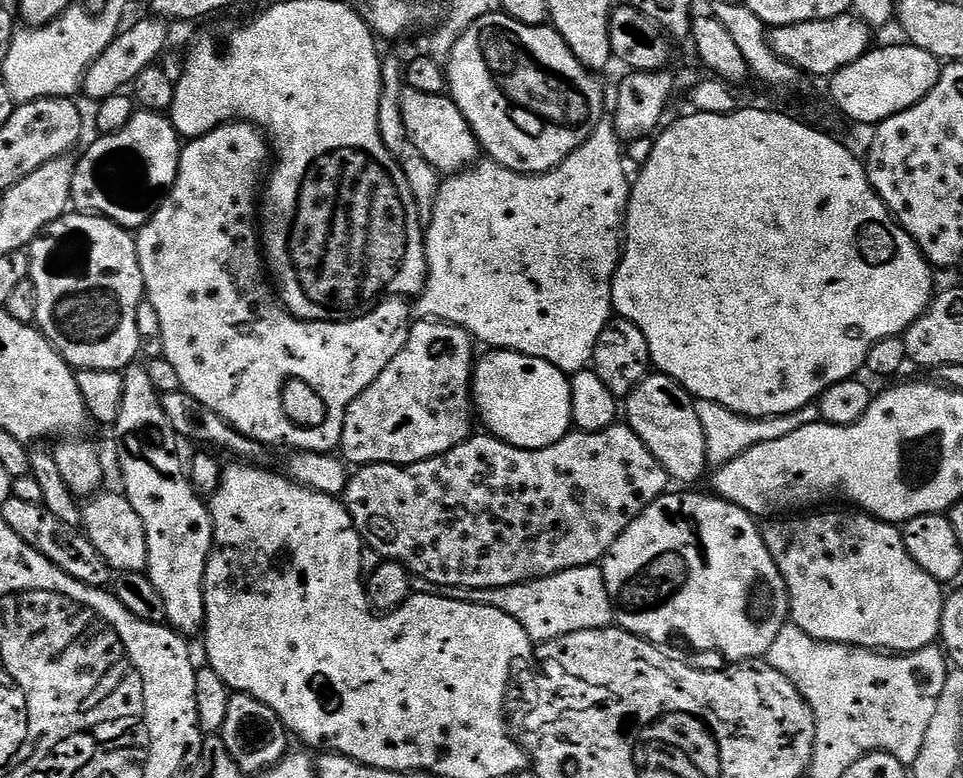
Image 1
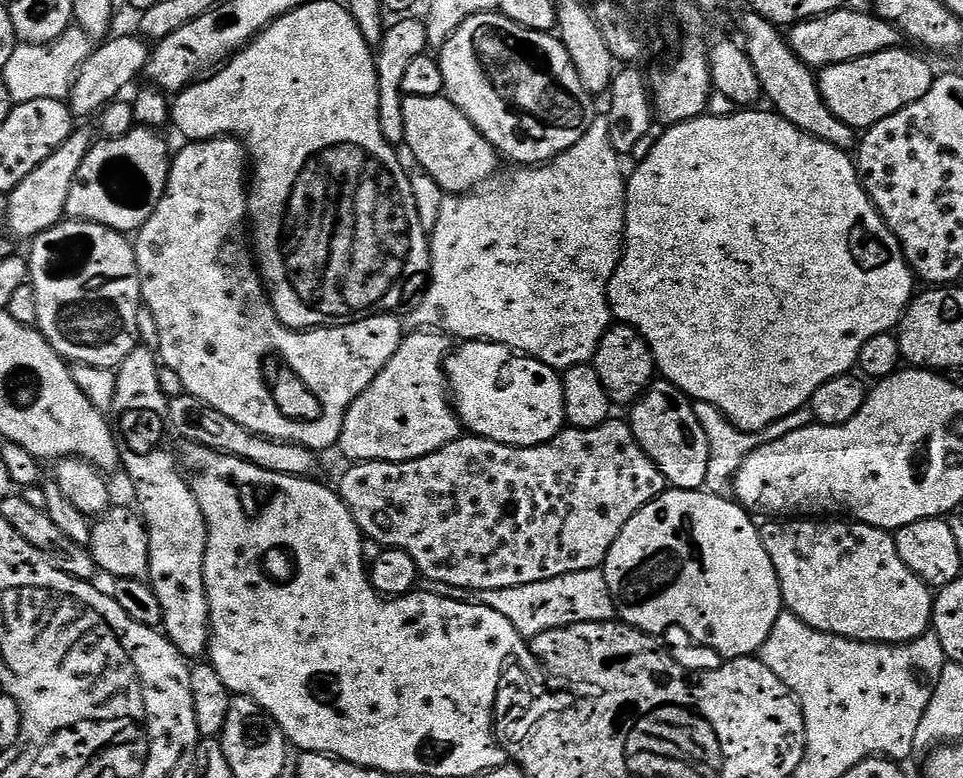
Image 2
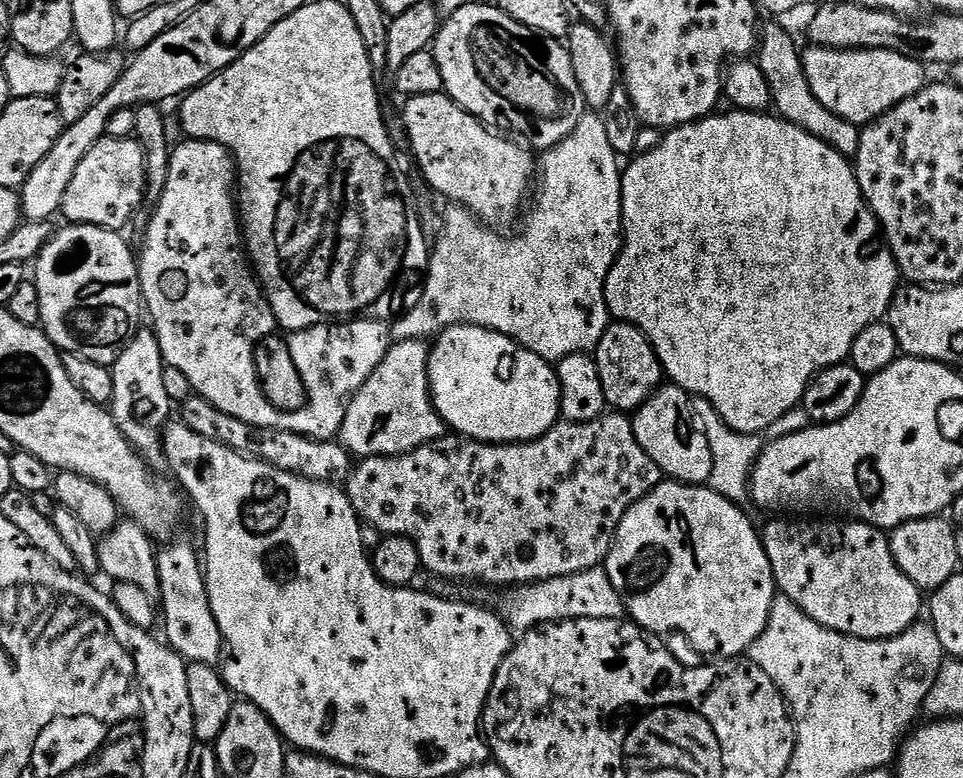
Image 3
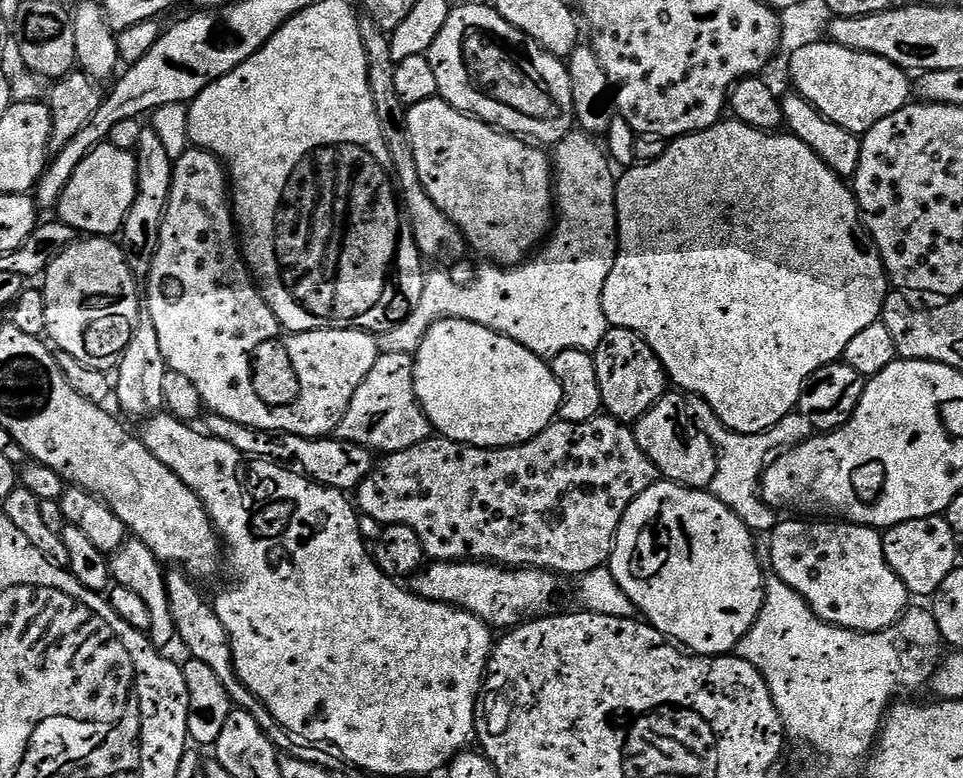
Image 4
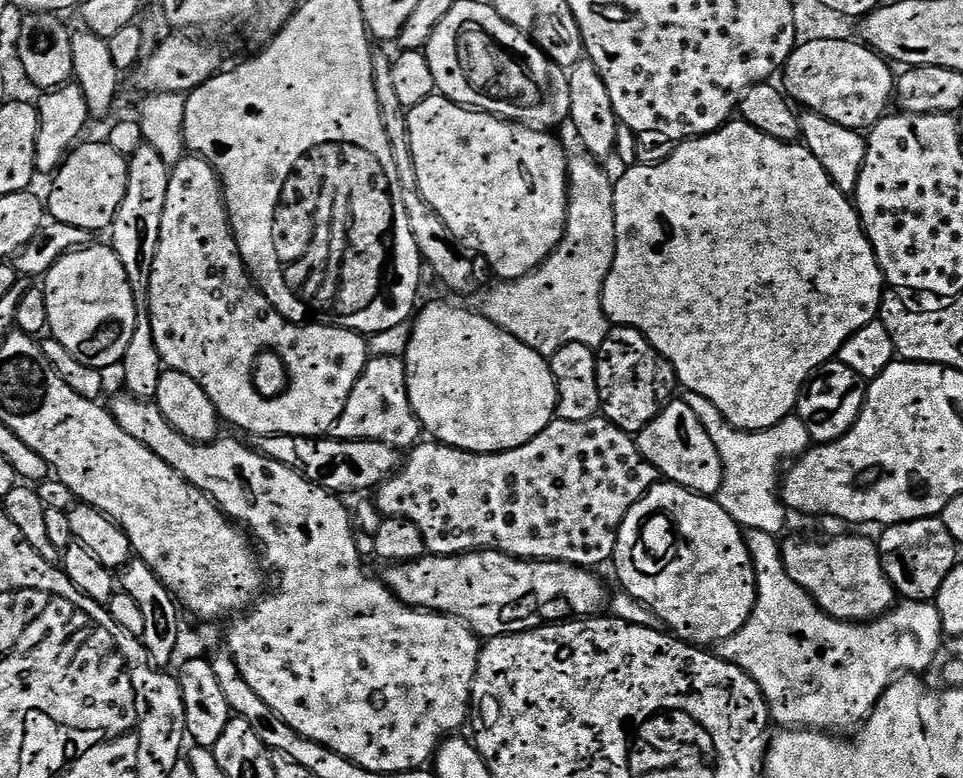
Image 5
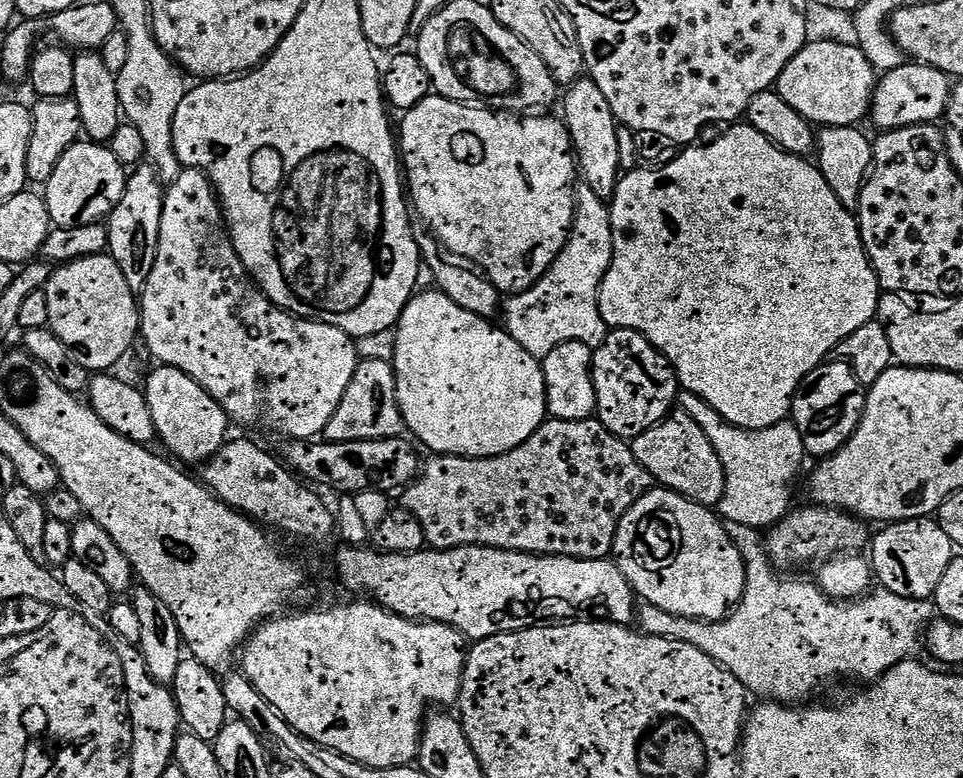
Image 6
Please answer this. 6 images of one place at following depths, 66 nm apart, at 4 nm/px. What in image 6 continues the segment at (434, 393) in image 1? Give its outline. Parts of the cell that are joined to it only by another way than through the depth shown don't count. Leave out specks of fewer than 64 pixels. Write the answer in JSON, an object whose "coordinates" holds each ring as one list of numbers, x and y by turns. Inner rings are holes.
{"coordinates":[[361,360,326,426,323,439,333,444,355,440,394,440,405,435,404,418,398,406,396,369,386,360]]}

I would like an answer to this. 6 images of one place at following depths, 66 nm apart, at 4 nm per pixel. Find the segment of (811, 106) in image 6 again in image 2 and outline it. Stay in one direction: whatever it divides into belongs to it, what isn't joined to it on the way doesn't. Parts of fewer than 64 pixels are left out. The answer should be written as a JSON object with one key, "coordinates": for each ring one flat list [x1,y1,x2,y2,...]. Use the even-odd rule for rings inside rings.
{"coordinates":[[897,46,819,69,818,83,826,106,830,106,833,114,846,122,846,126,867,130,882,122,882,118,890,118,890,114,918,102,918,98,930,90,934,71,919,56,921,53,916,52,907,52,904,46]]}

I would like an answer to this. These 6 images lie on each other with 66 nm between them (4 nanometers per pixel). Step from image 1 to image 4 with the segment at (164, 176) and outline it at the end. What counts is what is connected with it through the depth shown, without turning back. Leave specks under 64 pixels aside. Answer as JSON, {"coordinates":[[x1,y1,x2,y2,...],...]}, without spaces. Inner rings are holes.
{"coordinates":[[110,143,100,144,82,158,78,170,70,178,66,190,60,196,58,218,69,224,73,233,112,238,123,229,124,219,135,200,136,154]]}

